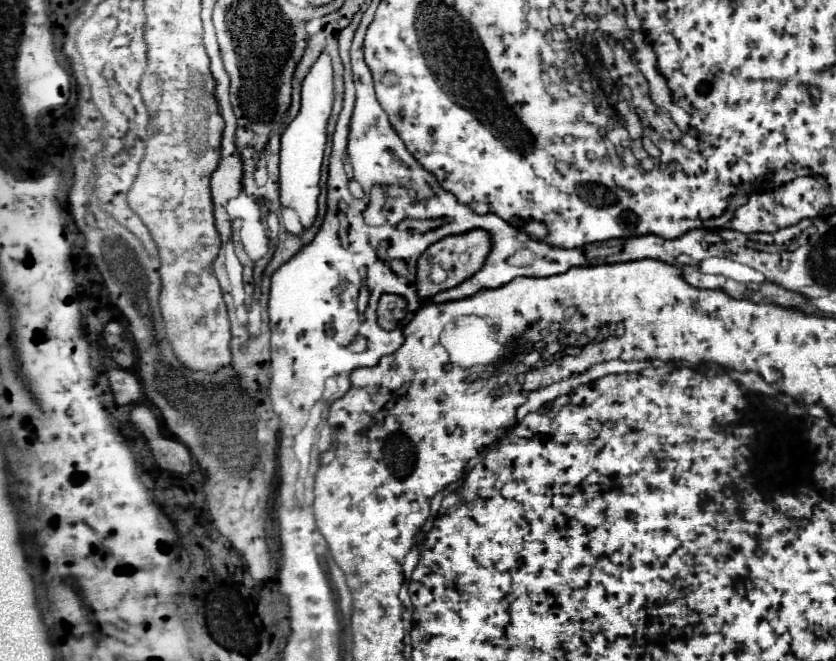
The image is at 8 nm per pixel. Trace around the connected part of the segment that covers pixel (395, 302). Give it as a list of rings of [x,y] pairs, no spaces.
[[[384,294],[378,302],[378,324],[384,330],[396,330],[406,316],[406,300],[400,296]]]

